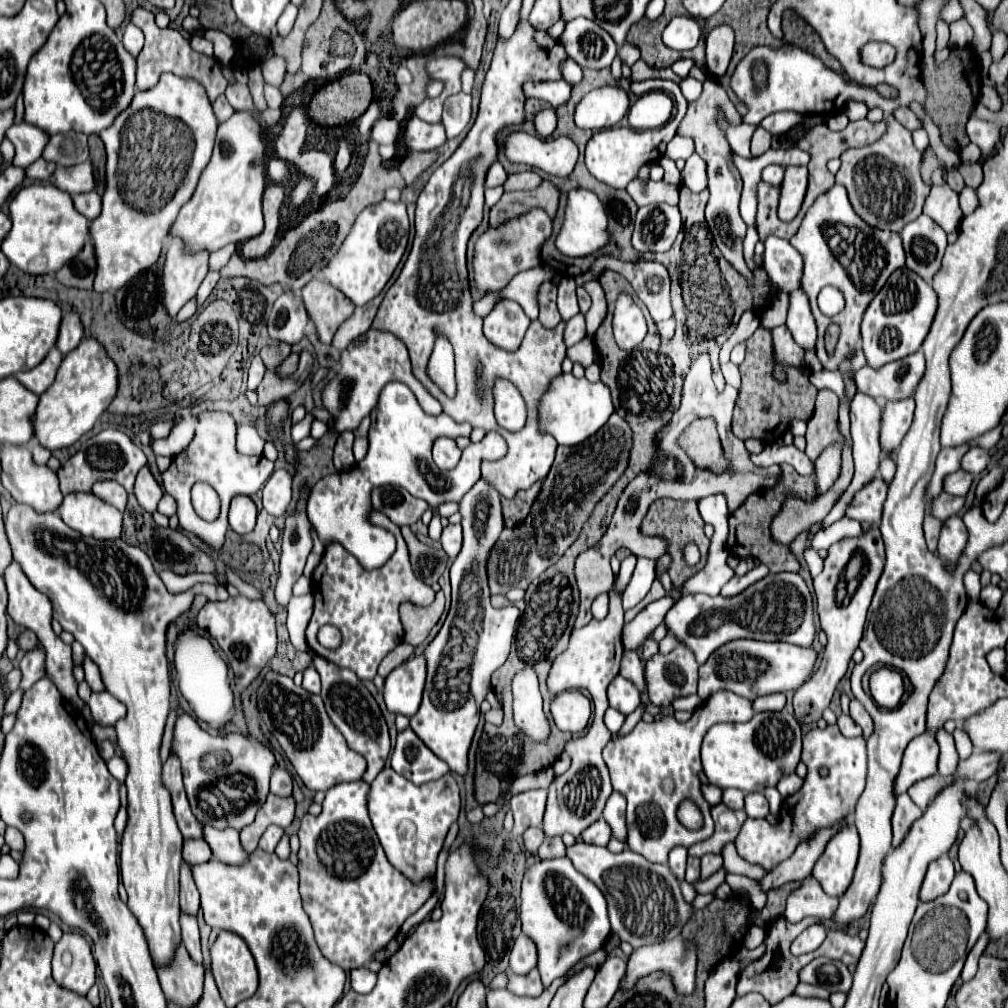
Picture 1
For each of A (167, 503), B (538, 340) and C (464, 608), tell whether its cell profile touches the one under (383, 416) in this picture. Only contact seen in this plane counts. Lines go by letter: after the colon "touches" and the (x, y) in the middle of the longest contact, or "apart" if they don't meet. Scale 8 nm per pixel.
A: apart
B: touches (497, 458)
C: touches (469, 489)

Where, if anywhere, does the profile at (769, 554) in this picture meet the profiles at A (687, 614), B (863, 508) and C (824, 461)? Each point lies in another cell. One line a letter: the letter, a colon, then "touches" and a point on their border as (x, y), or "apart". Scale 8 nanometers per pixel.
A: touches (784, 571)
B: apart
C: touches (815, 485)

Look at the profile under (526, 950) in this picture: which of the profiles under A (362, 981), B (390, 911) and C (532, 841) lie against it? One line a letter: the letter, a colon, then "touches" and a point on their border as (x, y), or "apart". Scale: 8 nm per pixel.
A: apart
B: apart
C: apart

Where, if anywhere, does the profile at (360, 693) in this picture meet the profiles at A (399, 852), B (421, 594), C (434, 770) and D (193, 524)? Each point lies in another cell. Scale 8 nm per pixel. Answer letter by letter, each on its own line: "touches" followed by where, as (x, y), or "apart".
A: touches (380, 771)
B: touches (339, 666)
C: touches (389, 754)
D: apart

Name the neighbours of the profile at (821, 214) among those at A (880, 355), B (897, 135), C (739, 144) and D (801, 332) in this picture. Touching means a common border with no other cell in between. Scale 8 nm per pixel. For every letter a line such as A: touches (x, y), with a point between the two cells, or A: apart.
A: touches (873, 299)
B: touches (857, 213)
C: apart
D: touches (812, 314)

